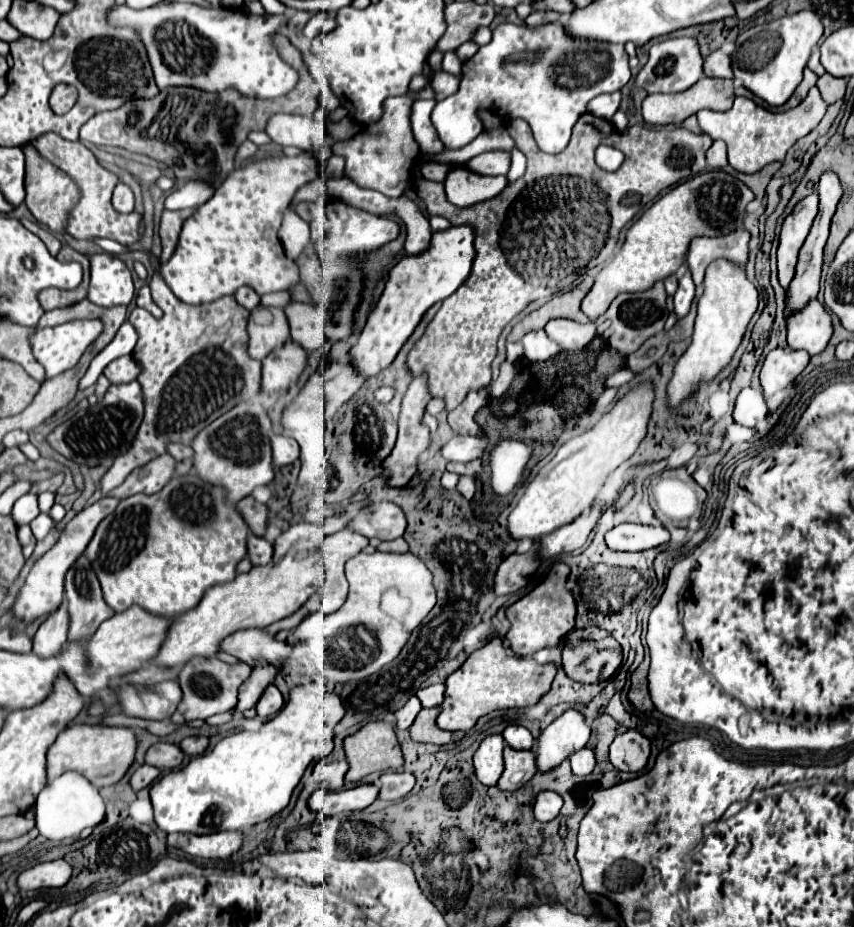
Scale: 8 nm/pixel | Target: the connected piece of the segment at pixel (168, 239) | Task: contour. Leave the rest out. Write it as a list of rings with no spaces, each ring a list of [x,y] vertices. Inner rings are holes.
[[[185,209],[185,211],[163,211],[161,217],[161,243],[163,243],[163,255],[161,263],[167,263],[177,249],[179,235],[183,229],[183,223],[195,213],[197,209]]]

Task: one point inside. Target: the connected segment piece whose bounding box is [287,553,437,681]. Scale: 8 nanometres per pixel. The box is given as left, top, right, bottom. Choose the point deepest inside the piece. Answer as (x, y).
(389, 594)

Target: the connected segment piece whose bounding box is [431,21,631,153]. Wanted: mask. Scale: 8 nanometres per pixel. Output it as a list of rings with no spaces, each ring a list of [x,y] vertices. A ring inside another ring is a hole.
[[[559,21],[535,29],[501,23],[493,29],[491,43],[479,47],[475,57],[463,63],[459,91],[437,101],[431,121],[443,145],[459,149],[485,131],[483,119],[479,117],[479,111],[485,109],[503,123],[525,119],[539,149],[559,153],[567,147],[571,129],[587,111],[587,103],[597,95],[621,91],[629,79],[631,71],[623,45],[573,37]],[[517,53],[531,53],[533,59],[511,61]]]

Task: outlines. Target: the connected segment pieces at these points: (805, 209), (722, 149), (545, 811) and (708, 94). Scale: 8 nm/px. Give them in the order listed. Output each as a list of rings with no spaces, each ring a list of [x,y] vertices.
[[[811,193],[803,201],[799,201],[791,215],[785,217],[781,227],[781,241],[777,249],[777,269],[779,269],[779,283],[783,285],[785,293],[789,291],[789,283],[795,275],[797,265],[797,251],[803,245],[813,219],[817,215],[817,193]]]
[[[715,141],[707,151],[707,165],[713,169],[723,169],[727,165],[727,145],[723,141]]]
[[[543,791],[537,795],[537,801],[535,801],[535,807],[533,807],[533,813],[535,813],[535,819],[541,821],[541,823],[547,823],[547,821],[553,821],[559,811],[563,807],[563,799],[553,793],[553,791]]]
[[[701,77],[687,93],[673,93],[673,95],[647,95],[643,101],[643,119],[647,125],[679,125],[687,117],[699,113],[701,109],[711,111],[729,111],[735,101],[733,79],[709,79]]]

